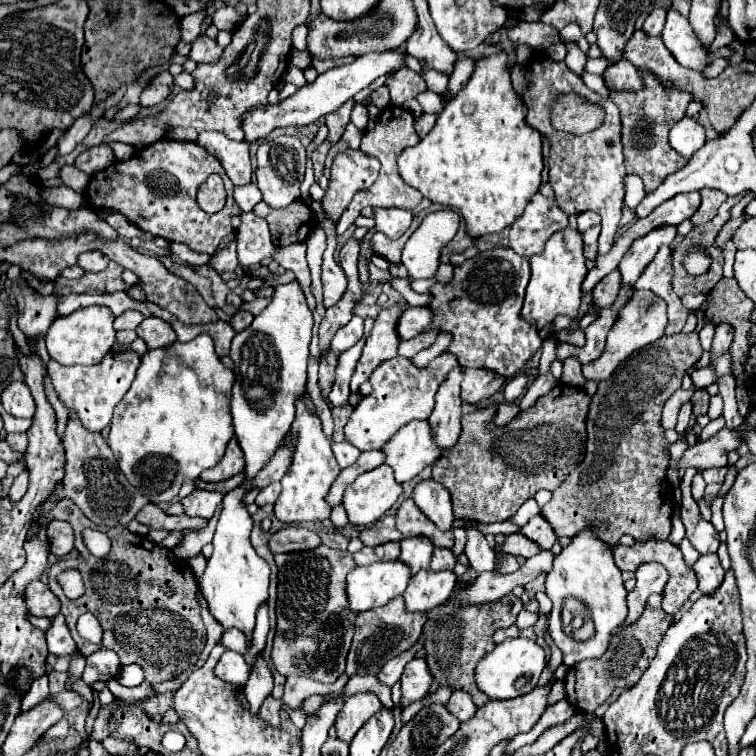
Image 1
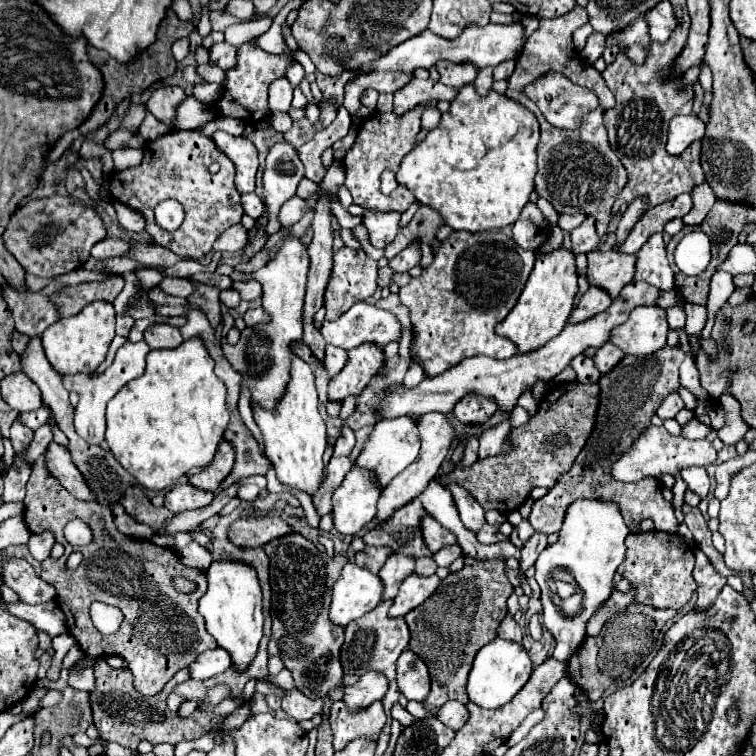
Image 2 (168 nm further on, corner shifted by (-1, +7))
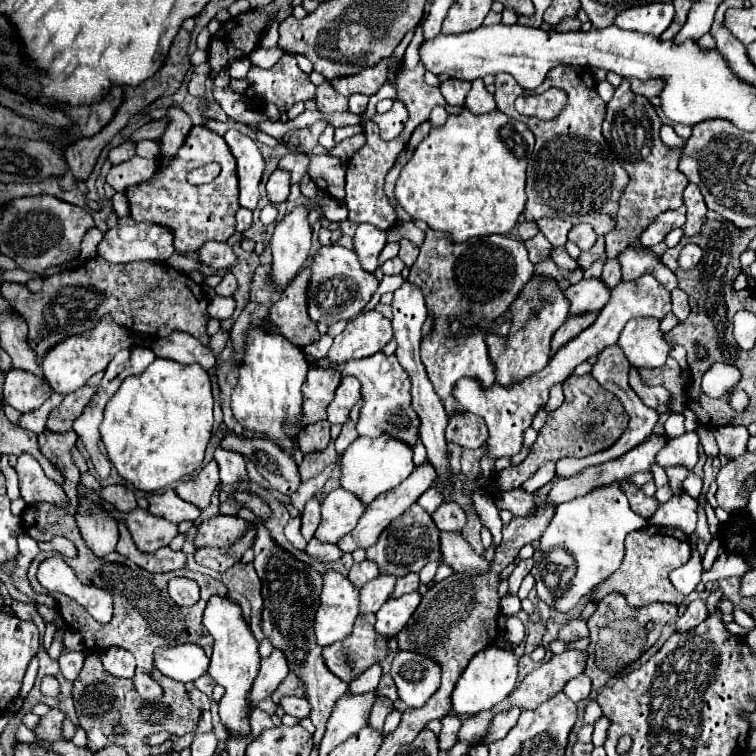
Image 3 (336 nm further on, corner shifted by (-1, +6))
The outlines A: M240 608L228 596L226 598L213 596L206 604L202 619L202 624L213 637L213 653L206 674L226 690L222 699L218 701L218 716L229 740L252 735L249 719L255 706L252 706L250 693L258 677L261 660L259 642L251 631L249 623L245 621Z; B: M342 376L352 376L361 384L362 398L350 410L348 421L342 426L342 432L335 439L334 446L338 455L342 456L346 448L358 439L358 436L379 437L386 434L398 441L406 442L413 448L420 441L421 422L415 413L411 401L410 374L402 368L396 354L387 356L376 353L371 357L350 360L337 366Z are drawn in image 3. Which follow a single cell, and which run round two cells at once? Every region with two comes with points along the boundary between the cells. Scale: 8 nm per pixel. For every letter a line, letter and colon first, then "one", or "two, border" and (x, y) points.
A: one
B: two, border (362, 397), (363, 402), (355, 425), (359, 435)

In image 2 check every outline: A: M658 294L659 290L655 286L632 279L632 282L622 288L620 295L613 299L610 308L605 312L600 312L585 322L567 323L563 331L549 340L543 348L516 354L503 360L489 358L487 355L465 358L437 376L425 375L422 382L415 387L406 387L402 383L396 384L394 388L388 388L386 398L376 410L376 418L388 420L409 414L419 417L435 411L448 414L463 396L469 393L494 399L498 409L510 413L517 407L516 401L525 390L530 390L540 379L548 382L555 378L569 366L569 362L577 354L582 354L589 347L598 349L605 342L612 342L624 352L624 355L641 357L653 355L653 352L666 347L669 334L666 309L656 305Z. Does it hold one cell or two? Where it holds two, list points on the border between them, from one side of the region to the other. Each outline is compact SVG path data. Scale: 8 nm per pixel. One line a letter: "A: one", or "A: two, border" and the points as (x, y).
A: two, border (655, 305), (653, 303), (638, 305), (622, 323), (615, 326), (609, 332), (609, 341)

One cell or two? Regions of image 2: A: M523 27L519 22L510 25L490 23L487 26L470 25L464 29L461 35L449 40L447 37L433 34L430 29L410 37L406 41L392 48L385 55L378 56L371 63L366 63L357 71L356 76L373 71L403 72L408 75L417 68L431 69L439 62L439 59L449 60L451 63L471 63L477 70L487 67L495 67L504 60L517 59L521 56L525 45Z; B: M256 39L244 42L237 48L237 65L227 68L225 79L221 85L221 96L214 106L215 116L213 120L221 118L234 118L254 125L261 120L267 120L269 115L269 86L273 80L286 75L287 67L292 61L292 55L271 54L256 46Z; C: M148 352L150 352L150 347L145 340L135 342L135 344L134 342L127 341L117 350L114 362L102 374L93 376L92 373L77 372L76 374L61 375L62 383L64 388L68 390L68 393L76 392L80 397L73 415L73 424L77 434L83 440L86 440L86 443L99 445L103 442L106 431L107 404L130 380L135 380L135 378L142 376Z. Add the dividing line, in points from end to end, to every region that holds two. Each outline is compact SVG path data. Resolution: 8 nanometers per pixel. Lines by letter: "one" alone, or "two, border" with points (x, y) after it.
A: one
B: one
C: one

